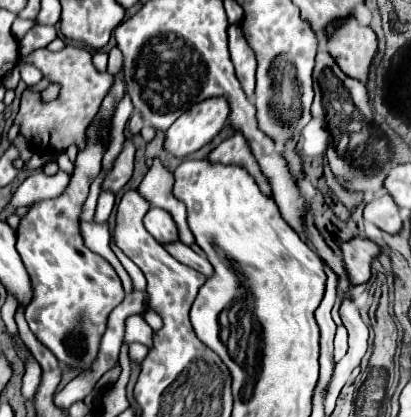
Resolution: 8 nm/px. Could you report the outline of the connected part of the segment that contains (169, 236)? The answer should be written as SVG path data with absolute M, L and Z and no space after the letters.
M151 207L149 213L145 215L143 223L147 225L147 231L161 243L161 245L169 245L179 241L179 231L175 221L171 219L171 215L159 207Z

